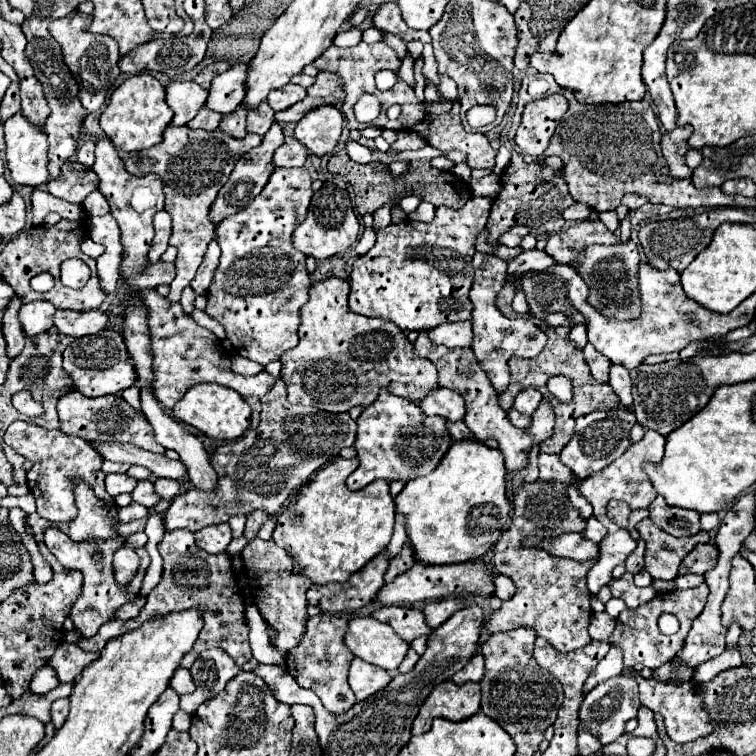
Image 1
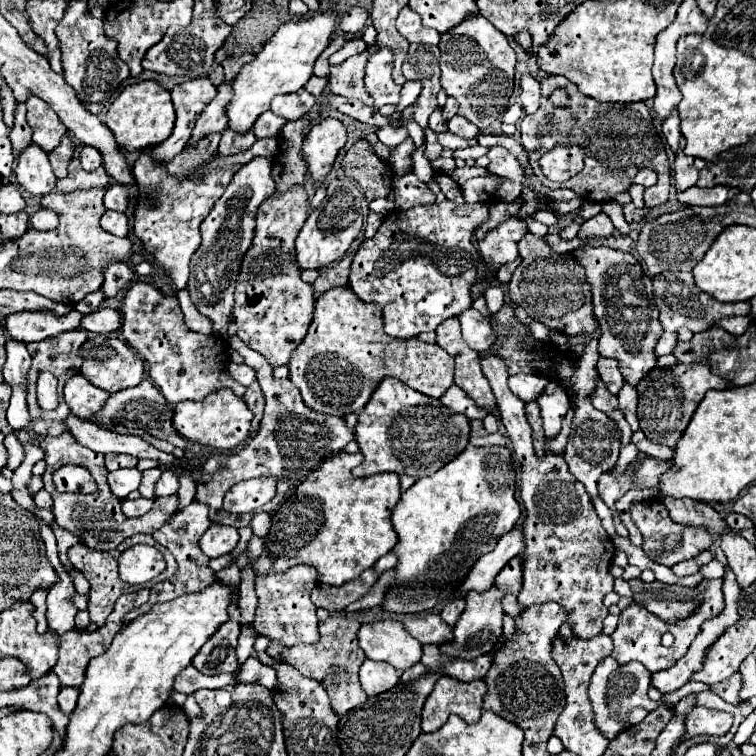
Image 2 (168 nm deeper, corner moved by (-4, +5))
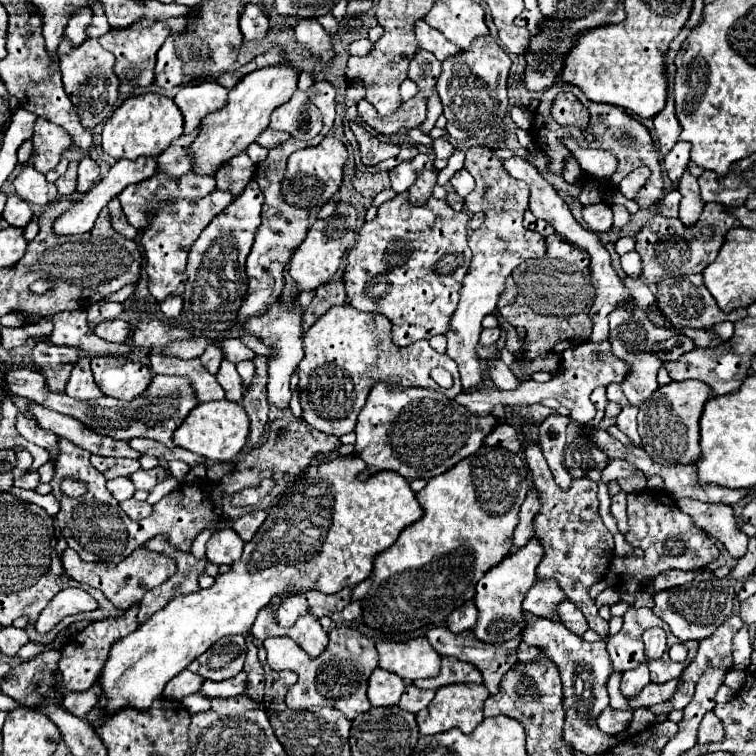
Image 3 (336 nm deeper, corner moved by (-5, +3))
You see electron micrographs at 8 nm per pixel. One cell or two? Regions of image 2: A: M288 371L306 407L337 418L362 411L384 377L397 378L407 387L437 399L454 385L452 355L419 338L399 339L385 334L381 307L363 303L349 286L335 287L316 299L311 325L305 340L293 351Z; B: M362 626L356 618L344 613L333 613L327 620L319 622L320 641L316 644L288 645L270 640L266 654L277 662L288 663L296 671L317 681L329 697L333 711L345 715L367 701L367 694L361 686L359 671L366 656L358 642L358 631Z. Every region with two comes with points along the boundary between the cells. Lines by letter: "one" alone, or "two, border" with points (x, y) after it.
A: one
B: one

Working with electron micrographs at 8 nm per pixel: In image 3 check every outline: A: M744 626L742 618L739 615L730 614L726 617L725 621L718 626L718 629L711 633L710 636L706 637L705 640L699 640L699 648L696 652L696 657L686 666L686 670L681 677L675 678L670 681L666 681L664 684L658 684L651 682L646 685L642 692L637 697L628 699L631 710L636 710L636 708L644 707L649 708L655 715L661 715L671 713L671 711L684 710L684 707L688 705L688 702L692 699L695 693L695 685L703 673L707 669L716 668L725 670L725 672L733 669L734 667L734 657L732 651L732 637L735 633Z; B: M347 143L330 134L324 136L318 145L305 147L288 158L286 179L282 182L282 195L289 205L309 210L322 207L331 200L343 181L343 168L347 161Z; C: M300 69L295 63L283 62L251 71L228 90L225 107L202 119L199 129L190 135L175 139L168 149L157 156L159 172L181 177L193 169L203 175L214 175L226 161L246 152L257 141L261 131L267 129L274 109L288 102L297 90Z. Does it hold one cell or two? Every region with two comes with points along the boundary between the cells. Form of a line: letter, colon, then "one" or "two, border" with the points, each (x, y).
A: two, border (681, 677), (670, 698), (648, 707)
B: one
C: two, border (199, 129), (187, 147), (191, 156), (192, 168)

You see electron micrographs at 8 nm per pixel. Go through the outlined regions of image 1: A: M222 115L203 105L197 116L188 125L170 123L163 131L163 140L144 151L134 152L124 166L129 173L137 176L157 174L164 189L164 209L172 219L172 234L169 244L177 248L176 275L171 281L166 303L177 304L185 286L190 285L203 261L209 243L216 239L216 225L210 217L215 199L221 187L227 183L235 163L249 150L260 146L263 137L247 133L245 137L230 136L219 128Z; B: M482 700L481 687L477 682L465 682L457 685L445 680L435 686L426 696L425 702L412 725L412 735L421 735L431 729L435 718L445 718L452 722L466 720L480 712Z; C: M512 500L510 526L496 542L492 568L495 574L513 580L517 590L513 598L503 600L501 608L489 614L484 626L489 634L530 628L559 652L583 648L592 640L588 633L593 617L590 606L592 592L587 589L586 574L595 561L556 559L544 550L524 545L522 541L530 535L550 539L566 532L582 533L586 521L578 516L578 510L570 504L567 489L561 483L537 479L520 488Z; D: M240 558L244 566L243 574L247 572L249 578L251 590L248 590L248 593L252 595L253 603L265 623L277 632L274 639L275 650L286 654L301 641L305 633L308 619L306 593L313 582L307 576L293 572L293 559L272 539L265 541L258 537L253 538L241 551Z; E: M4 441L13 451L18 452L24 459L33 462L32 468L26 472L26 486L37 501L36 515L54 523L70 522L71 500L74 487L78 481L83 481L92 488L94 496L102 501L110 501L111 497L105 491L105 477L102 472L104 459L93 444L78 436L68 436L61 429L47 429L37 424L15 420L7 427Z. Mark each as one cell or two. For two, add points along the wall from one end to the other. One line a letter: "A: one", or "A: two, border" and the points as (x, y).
A: two, border (188, 124), (190, 127), (208, 130), (218, 127)
B: one
C: one
D: one
E: one

